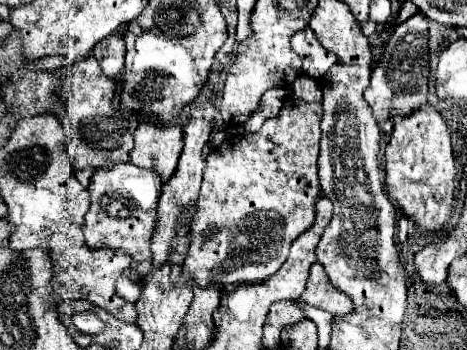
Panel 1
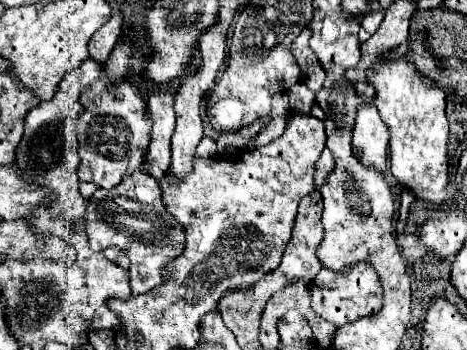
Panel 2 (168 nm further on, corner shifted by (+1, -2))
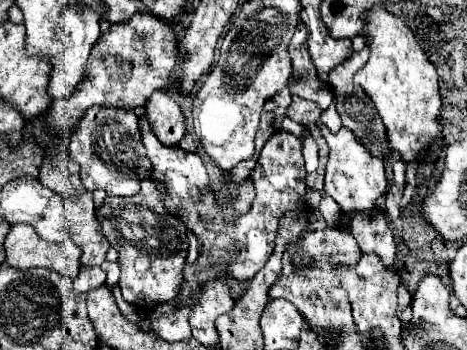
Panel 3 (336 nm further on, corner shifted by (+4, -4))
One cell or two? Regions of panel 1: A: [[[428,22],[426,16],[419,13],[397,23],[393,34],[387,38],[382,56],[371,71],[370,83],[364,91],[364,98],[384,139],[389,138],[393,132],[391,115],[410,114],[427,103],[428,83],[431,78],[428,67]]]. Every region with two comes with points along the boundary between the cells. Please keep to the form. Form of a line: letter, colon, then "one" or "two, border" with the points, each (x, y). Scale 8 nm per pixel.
A: one

